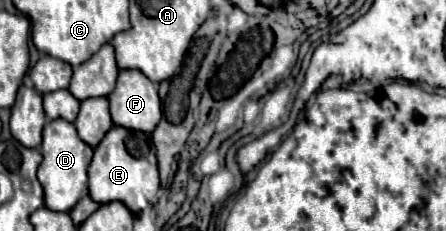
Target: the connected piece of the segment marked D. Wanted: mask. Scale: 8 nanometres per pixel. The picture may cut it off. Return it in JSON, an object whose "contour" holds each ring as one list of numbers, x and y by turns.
{"contour":[[56,118,44,124,44,140,40,152,44,160,38,170,38,180,44,188,44,206,58,212,70,212,76,202,88,192,86,170,92,160,92,148,78,136,76,126,72,122]]}

